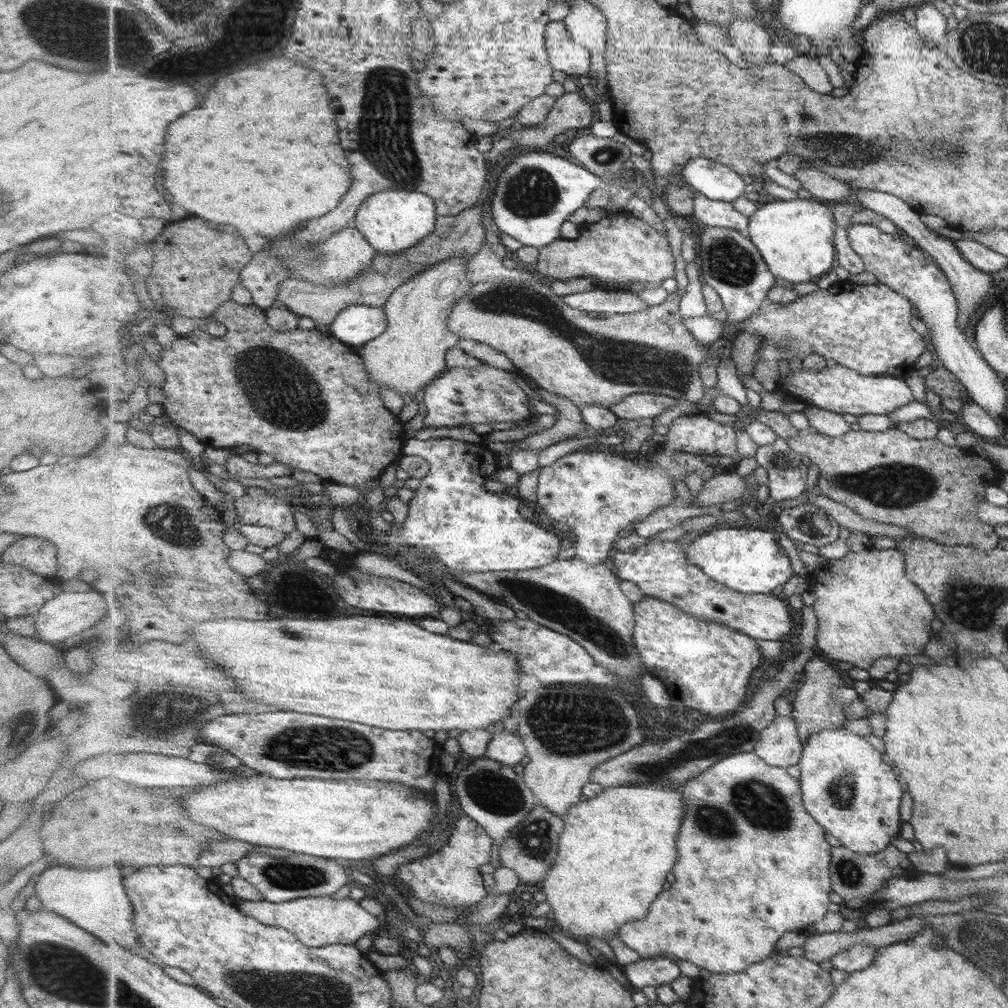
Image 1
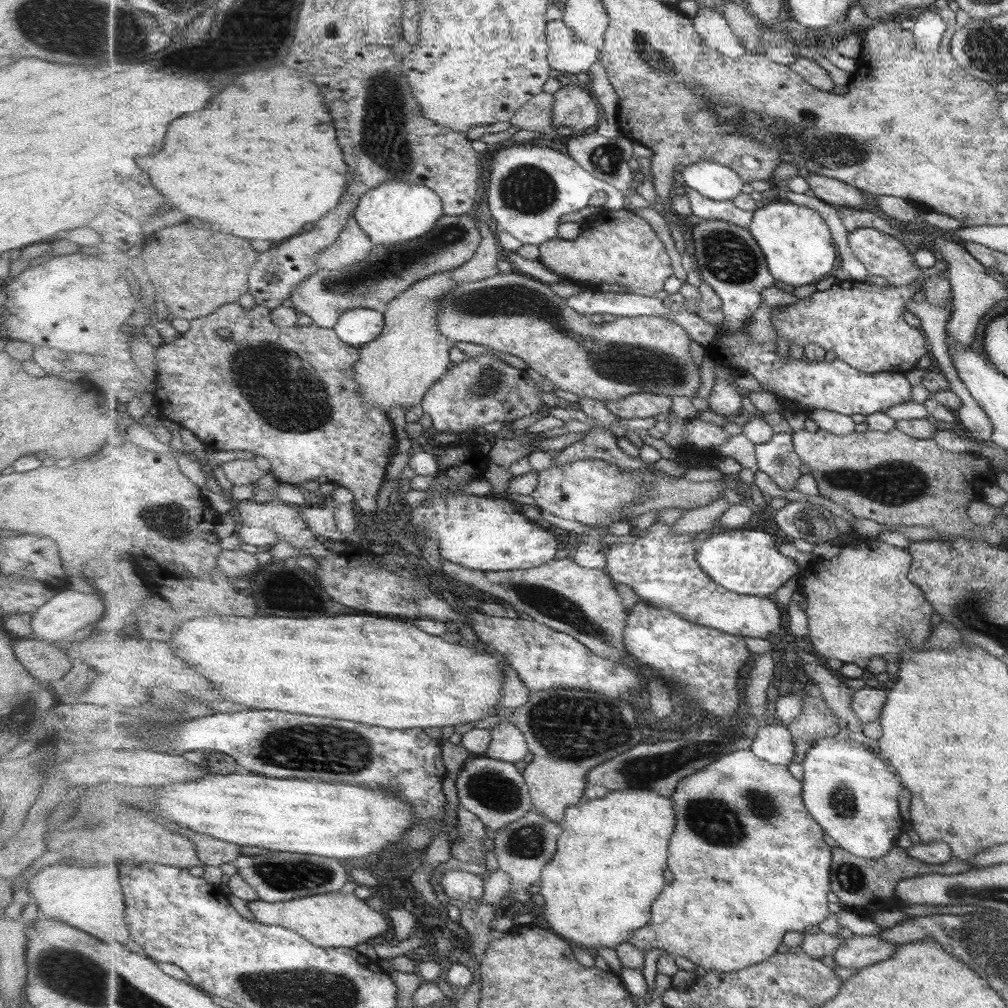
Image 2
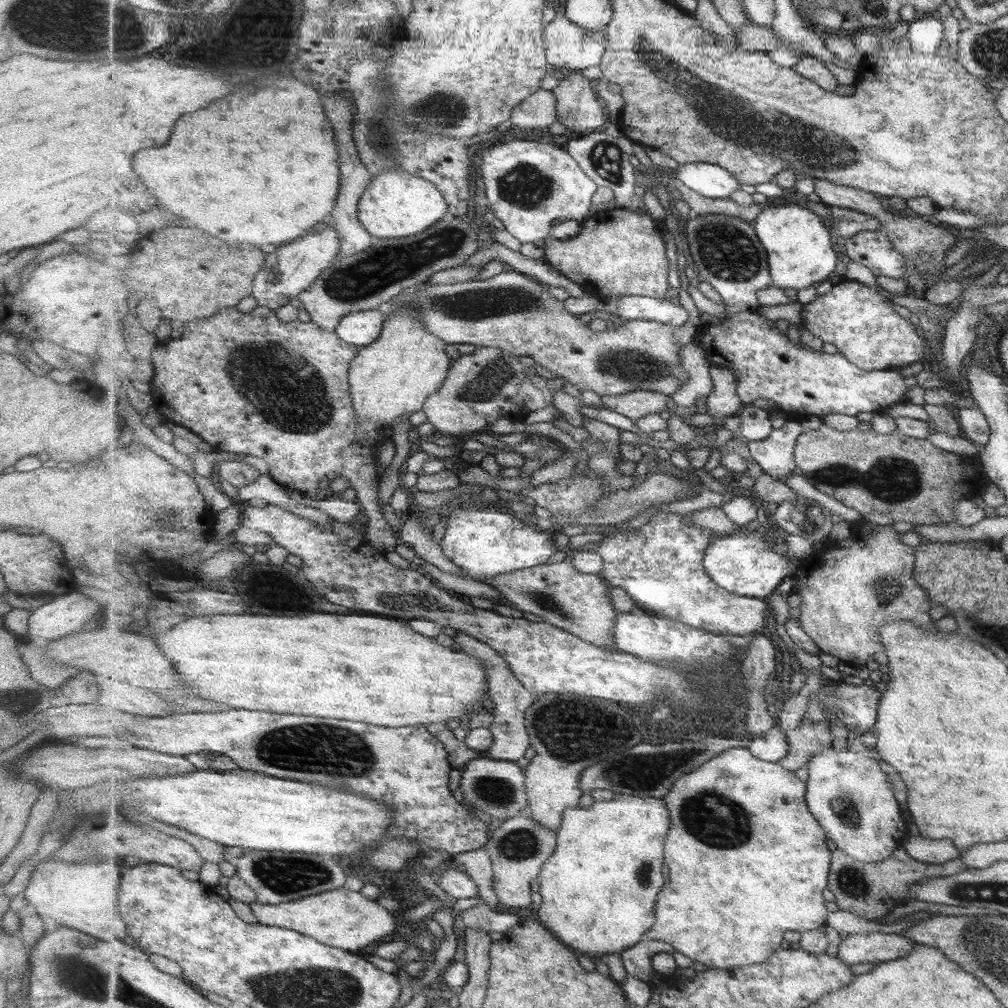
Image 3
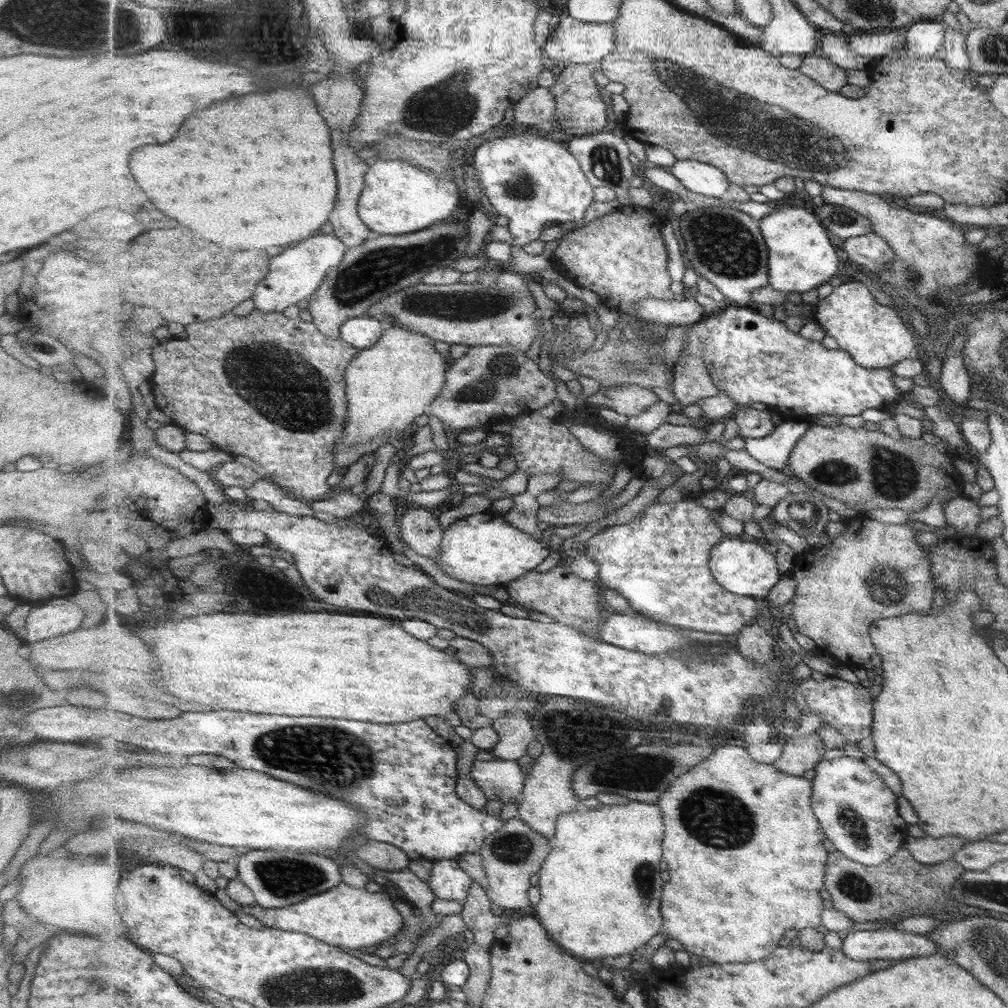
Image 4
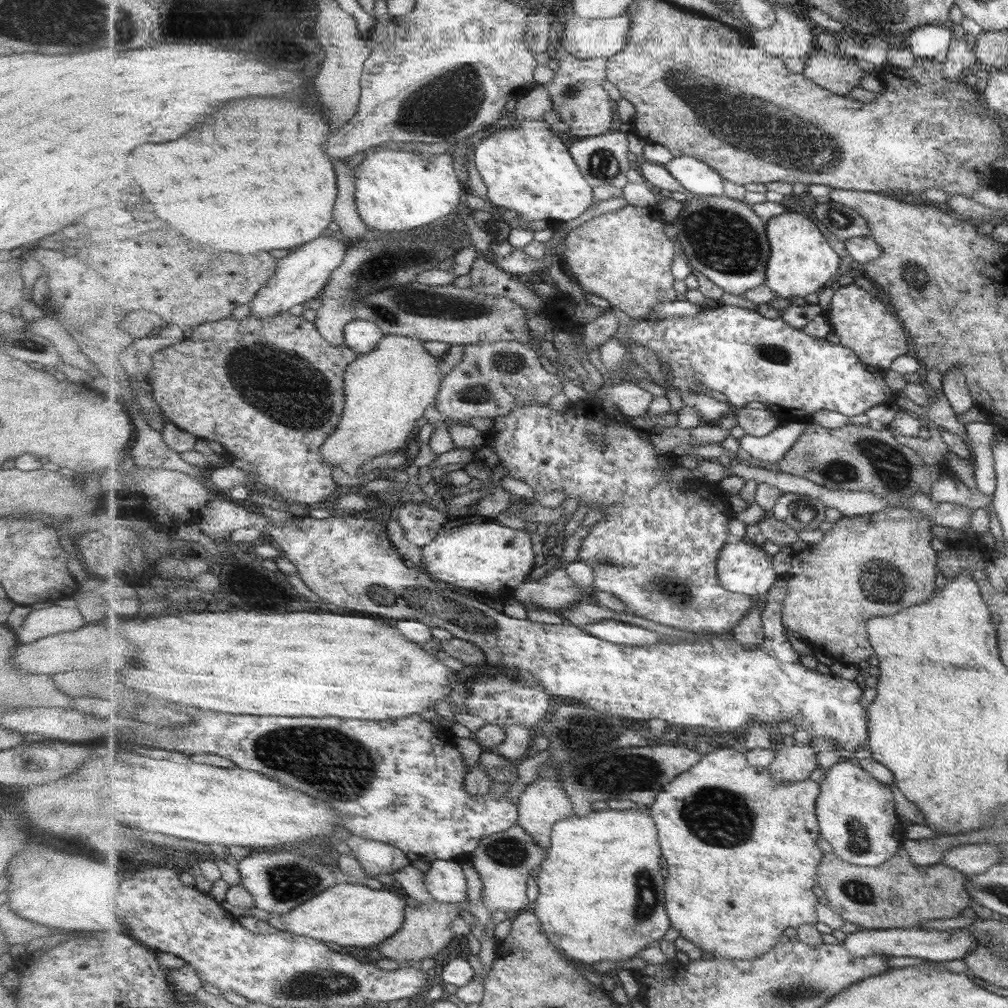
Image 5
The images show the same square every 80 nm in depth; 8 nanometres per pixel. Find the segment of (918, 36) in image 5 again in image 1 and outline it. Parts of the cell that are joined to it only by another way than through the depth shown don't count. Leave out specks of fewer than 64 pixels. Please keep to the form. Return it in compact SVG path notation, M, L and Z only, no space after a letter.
M931 2L923 3L914 8L916 28L919 36L931 46L942 45L944 40L945 17L935 9Z

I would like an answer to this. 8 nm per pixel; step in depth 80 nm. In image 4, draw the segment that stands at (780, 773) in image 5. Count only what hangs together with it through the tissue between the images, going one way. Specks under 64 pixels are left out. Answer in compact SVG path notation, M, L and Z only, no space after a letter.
M795 732L783 740L783 756L774 762L774 765L793 776L802 777L803 772L811 768L814 770L828 751L825 742L816 733L799 734Z

